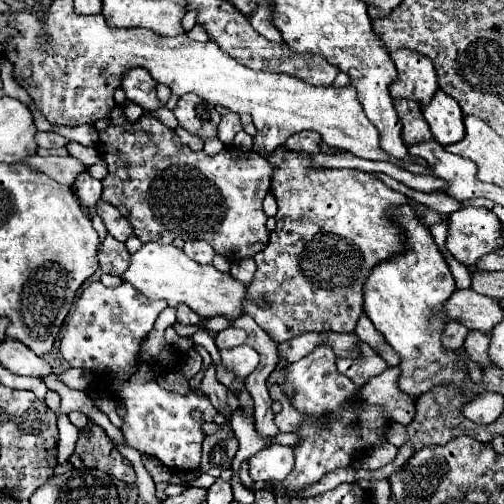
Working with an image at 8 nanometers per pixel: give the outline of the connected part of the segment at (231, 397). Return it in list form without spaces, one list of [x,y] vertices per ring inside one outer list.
[[[211,363],[203,371],[203,379],[201,379],[199,387],[215,403],[217,409],[235,409],[237,407],[237,395],[231,393],[223,383],[217,381],[217,377],[215,377],[215,363]]]

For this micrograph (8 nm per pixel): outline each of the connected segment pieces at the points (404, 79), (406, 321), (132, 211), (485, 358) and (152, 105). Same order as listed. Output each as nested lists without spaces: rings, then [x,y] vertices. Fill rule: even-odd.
[[[411,49],[393,51],[391,59],[397,67],[397,79],[389,87],[391,95],[429,103],[439,89],[437,73],[431,65],[431,59]]]
[[[401,207],[395,211],[399,225],[407,229],[407,249],[395,255],[391,261],[379,263],[367,283],[365,283],[365,313],[373,321],[375,329],[383,333],[387,343],[399,353],[401,375],[399,389],[411,397],[419,397],[433,387],[457,387],[463,391],[467,367],[465,359],[459,357],[457,349],[447,349],[443,345],[445,319],[443,303],[455,291],[453,275],[437,249],[427,227],[415,219],[411,207]]]
[[[117,105],[111,111],[111,125],[99,133],[97,151],[107,161],[109,173],[103,183],[103,201],[111,203],[121,211],[121,215],[133,225],[133,233],[143,241],[157,241],[169,245],[173,239],[181,237],[183,241],[205,239],[217,253],[227,259],[241,261],[255,257],[267,247],[269,229],[267,215],[263,211],[263,197],[271,187],[271,175],[275,167],[267,163],[269,159],[255,151],[221,151],[213,157],[203,151],[191,151],[189,147],[179,145],[173,129],[163,125],[159,119],[143,113],[137,123],[129,123],[123,117],[123,107]]]
[[[469,331],[469,335],[467,335],[463,347],[465,347],[469,359],[471,359],[473,363],[477,363],[481,369],[487,369],[487,367],[493,367],[493,365],[495,365],[495,363],[489,359],[489,355],[487,355],[489,335],[479,333],[479,331]]]
[[[131,67],[129,71],[123,73],[123,91],[129,101],[141,105],[145,111],[153,111],[161,107],[157,95],[155,95],[155,79],[151,79],[149,71],[143,67]]]

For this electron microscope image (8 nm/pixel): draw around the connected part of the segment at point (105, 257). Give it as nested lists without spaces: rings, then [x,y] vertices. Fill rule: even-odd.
[[[107,233],[107,237],[101,241],[99,245],[99,267],[103,273],[109,275],[121,275],[127,267],[127,259],[129,259],[129,251],[125,247],[125,243],[119,243],[115,237],[111,237]]]

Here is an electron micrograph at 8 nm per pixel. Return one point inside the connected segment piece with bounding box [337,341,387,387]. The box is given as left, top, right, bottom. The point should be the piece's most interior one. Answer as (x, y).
(358, 369)

